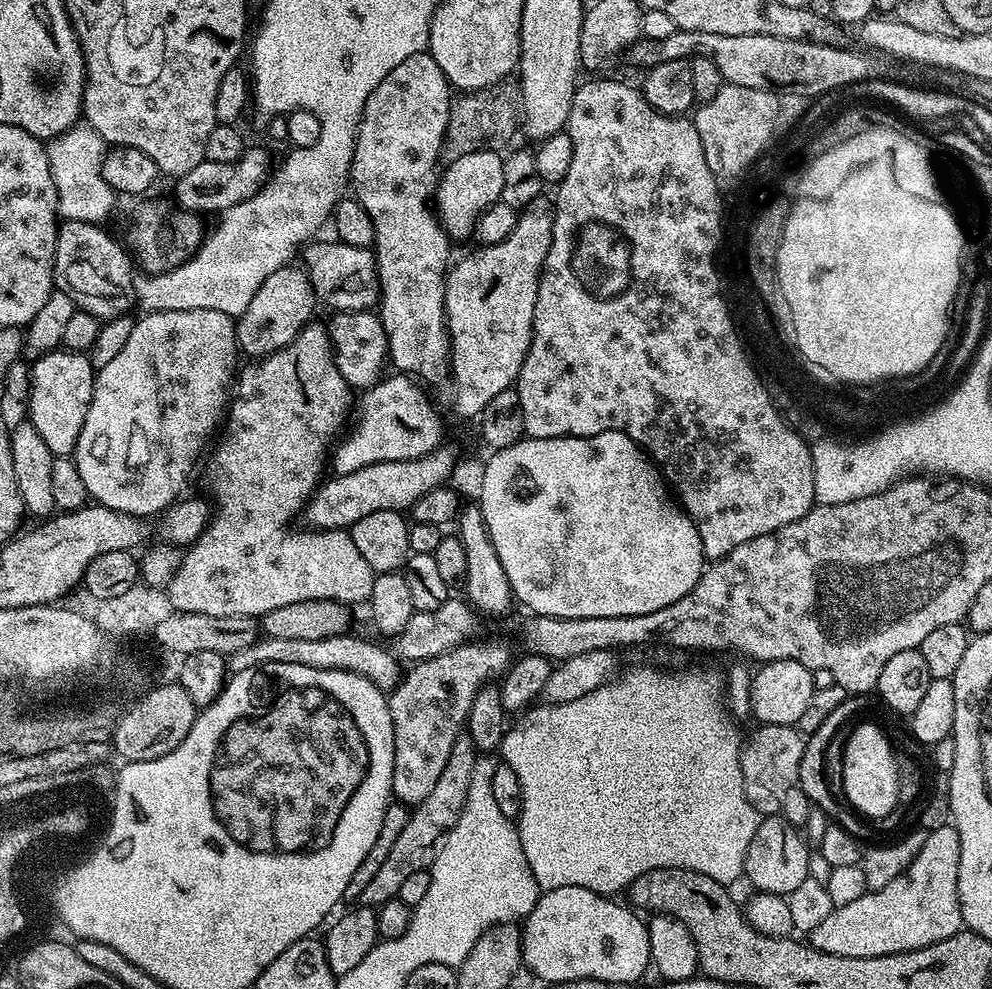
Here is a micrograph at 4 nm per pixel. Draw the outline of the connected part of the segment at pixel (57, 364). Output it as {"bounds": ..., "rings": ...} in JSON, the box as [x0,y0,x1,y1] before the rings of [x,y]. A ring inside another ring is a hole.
{"bounds":[26,350,96,457],"rings":[[[57,350],[31,361],[32,385],[26,401],[27,419],[42,434],[53,457],[72,456],[78,434],[86,422],[86,410],[92,404],[92,387],[96,381],[91,359],[83,352]]]}

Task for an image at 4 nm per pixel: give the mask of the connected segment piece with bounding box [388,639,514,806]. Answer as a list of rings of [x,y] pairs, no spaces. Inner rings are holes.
[[[480,640],[460,644],[446,654],[413,663],[388,696],[390,722],[394,726],[394,766],[392,794],[399,803],[421,804],[438,783],[454,742],[465,731],[470,706],[481,688],[503,677],[514,660],[500,640]]]

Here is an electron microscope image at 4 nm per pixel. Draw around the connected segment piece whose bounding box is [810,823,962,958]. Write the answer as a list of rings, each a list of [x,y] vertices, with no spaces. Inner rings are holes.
[[[948,823],[941,829],[928,832],[926,842],[907,870],[886,884],[882,889],[867,890],[854,902],[846,906],[833,907],[832,912],[819,922],[810,933],[812,947],[826,954],[842,954],[846,958],[870,958],[882,954],[898,954],[942,942],[961,931],[960,899],[958,898],[958,862],[960,861],[960,839],[958,830]]]

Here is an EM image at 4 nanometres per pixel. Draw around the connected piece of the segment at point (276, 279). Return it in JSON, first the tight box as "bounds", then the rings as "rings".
{"bounds":[236,266,318,358],"rings":[[[300,266],[274,270],[250,298],[250,306],[236,320],[236,342],[241,353],[248,358],[263,358],[282,350],[296,340],[301,328],[313,319],[312,311],[318,308],[316,291],[307,271]]]}

